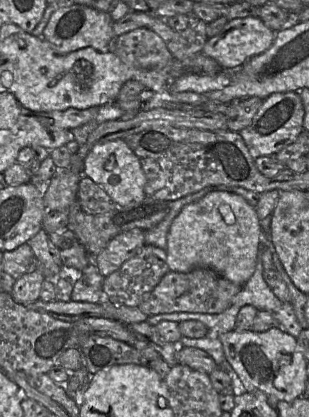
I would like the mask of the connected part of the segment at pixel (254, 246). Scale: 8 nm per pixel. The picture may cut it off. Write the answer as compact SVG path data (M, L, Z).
M212 191L183 207L167 234L166 262L170 271L187 273L208 268L227 280L244 285L253 275L263 247L261 220L242 196Z

